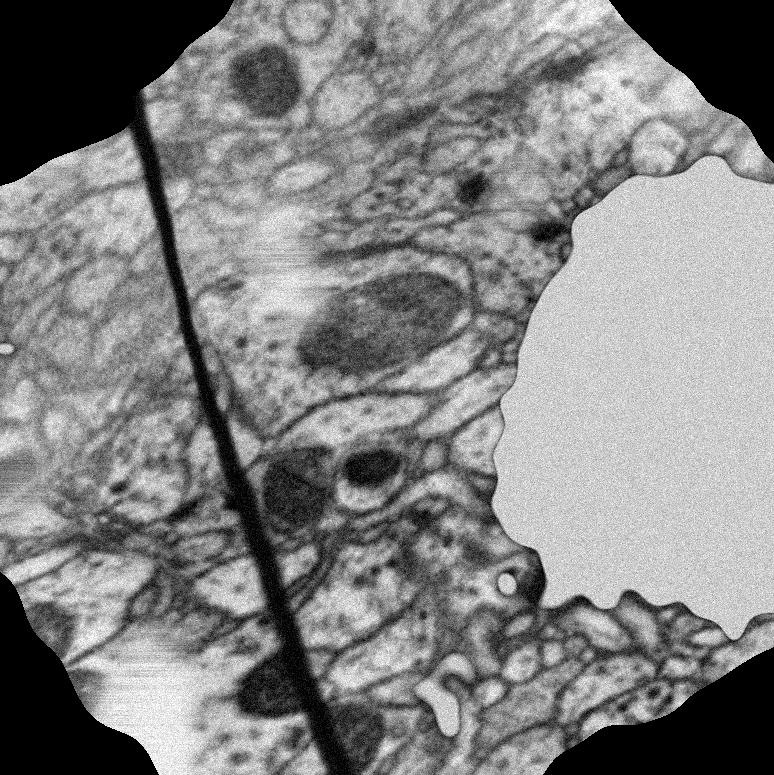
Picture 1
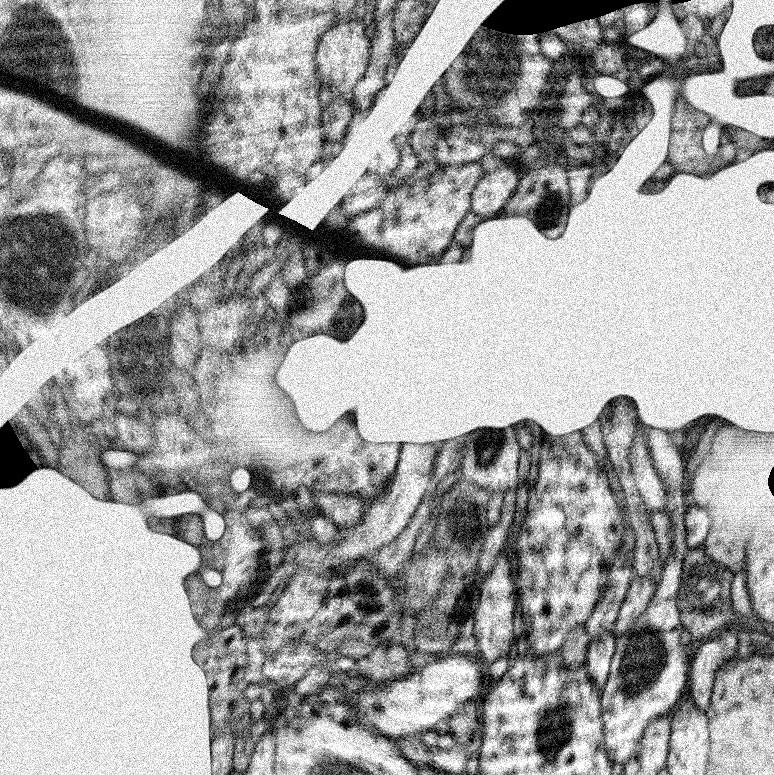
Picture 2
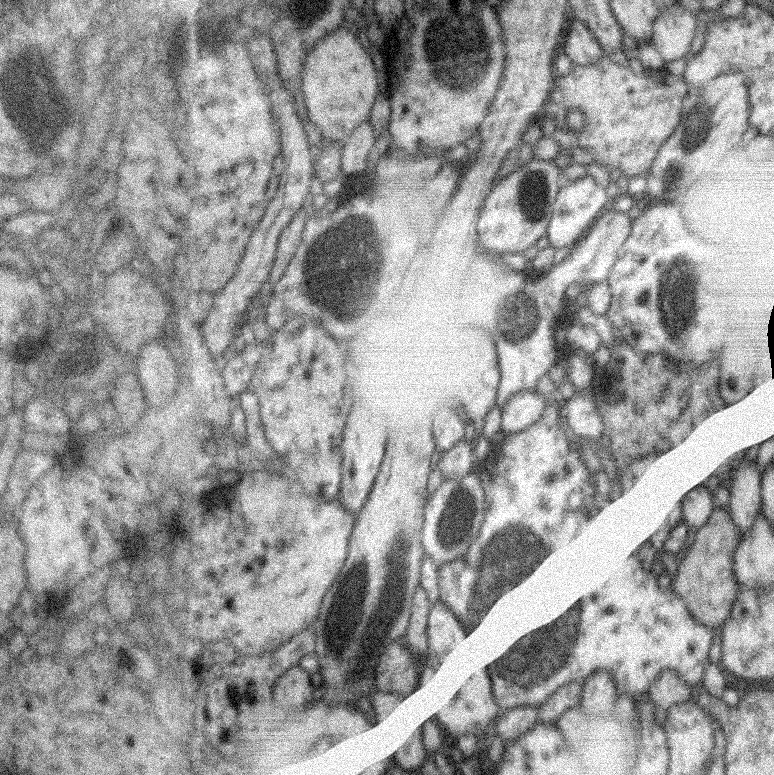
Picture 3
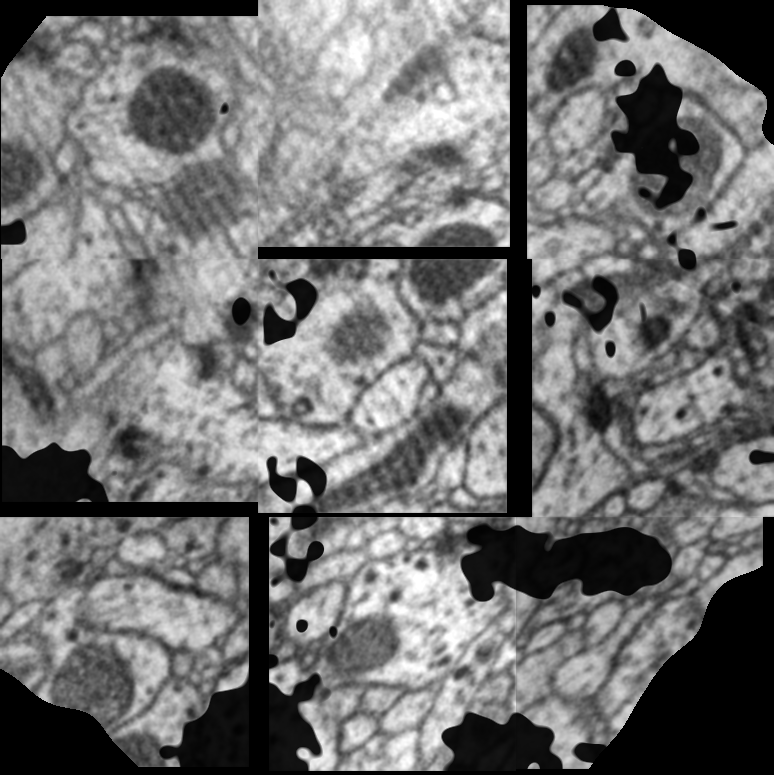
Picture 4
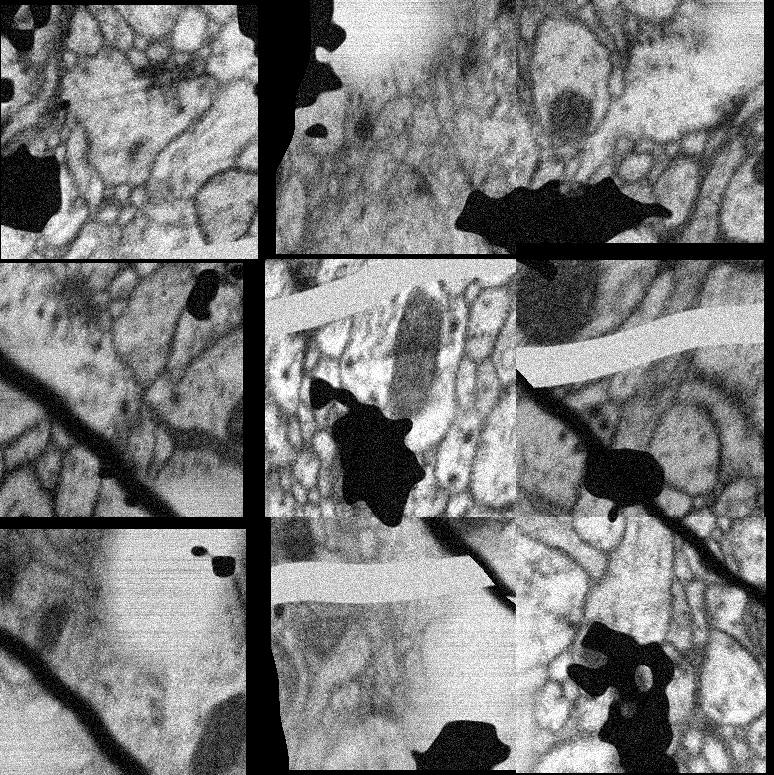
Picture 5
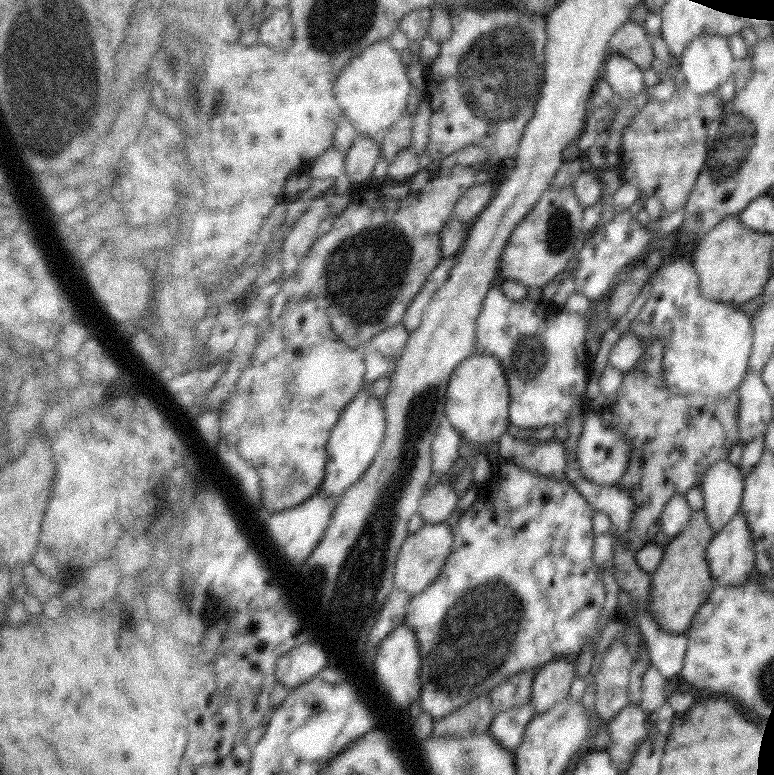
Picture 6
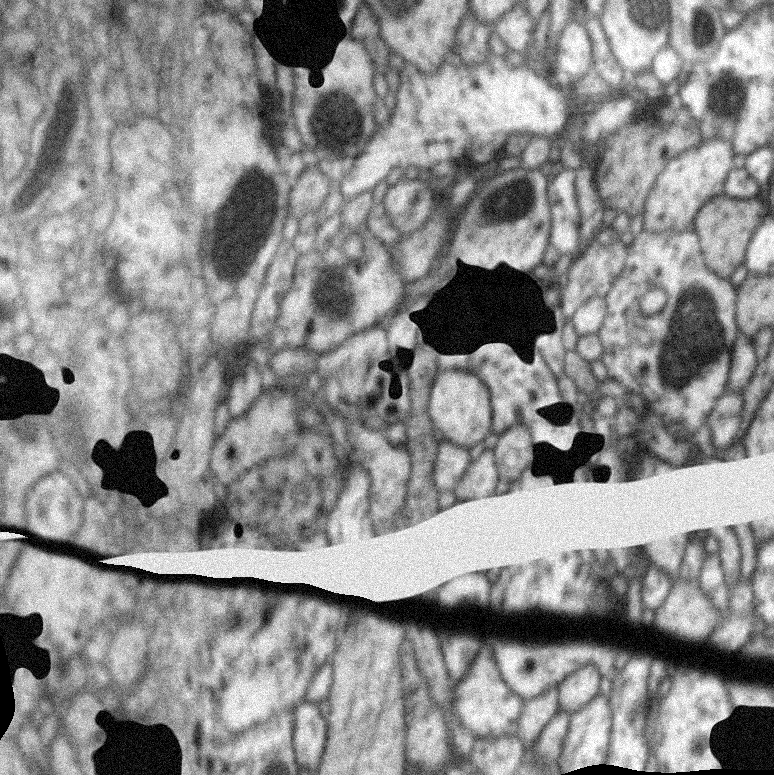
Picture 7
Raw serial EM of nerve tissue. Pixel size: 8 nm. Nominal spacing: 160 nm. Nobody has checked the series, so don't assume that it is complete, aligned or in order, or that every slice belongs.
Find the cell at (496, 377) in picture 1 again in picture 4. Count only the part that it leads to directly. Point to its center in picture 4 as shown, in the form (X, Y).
(453, 474)

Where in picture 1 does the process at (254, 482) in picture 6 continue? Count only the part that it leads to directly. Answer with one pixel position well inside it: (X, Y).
(244, 449)

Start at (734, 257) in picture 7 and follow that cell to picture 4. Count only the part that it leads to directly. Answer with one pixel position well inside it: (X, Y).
(762, 470)

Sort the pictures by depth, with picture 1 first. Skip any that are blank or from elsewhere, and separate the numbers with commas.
1, 2, 4, 6, 3, 5, 7

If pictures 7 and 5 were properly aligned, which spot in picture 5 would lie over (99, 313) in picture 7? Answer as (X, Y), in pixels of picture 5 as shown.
(369, 529)

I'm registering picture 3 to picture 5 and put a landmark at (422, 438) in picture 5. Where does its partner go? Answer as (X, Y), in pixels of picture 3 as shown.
(692, 381)

